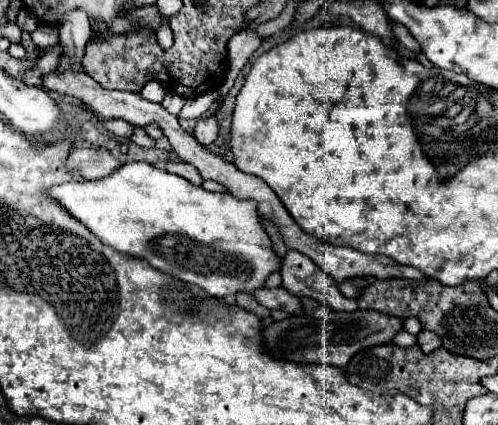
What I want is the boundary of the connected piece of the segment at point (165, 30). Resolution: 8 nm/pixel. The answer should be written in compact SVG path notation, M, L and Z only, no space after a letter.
M168 21L160 25L156 37L158 37L158 45L160 45L162 49L168 49L168 47L172 45L172 31L170 31L170 27L168 27Z

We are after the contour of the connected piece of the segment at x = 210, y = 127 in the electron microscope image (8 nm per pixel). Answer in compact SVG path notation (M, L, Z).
M214 117L208 119L200 119L194 127L194 137L198 139L198 143L202 145L210 145L218 135L218 121Z

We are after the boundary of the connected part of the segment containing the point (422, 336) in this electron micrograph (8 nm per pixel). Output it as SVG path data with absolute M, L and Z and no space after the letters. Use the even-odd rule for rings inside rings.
M422 329L422 331L418 333L418 347L420 347L424 353L430 353L430 351L438 349L440 345L442 345L442 343L440 343L440 339L438 339L436 333L426 331L426 329Z

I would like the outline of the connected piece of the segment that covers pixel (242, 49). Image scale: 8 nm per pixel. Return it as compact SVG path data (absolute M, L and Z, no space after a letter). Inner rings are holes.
M254 30L240 31L233 35L228 41L228 70L220 89L218 89L219 99L222 100L233 87L234 82L252 54L256 51L255 43L258 42L258 48L262 39Z

